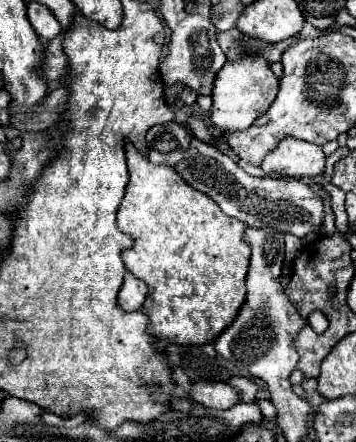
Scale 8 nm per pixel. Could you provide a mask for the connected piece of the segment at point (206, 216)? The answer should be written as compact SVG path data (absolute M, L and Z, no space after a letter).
M130 141L124 145L124 151L128 161L128 185L118 209L118 227L134 239L134 245L122 251L122 259L126 269L150 289L144 303L150 319L148 333L178 345L202 345L214 341L214 337L234 321L234 313L238 313L242 299L246 299L244 279L250 261L250 245L244 237L246 225L226 217L210 197L186 185L174 167L152 163L146 155L136 151Z

